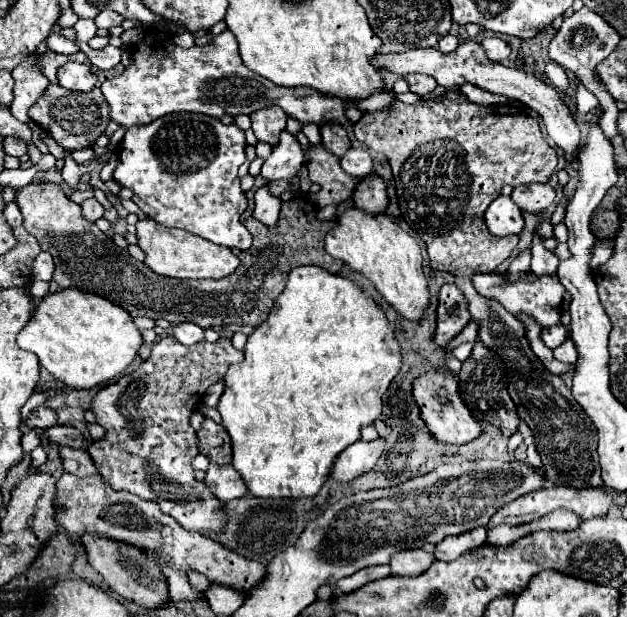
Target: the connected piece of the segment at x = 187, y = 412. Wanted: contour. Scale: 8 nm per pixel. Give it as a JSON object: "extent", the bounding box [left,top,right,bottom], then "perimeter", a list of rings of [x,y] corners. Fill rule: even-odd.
{"extent":[87,336,243,534],"perimeter":[[[167,336],[159,342],[155,342],[151,356],[131,374],[121,376],[117,382],[103,386],[93,402],[91,412],[97,418],[97,424],[101,424],[107,430],[107,436],[87,450],[97,470],[105,480],[109,480],[109,486],[113,490],[127,490],[131,494],[137,494],[141,498],[153,500],[161,506],[161,512],[175,518],[185,530],[199,532],[199,534],[221,534],[227,530],[229,516],[225,512],[225,504],[207,488],[203,480],[195,478],[195,470],[191,466],[193,458],[199,454],[199,438],[197,432],[191,428],[189,418],[197,410],[203,394],[207,388],[219,380],[223,380],[225,372],[231,364],[239,364],[243,360],[243,352],[233,348],[229,338],[219,338],[217,342],[201,340],[193,346],[179,344],[173,336]]]}

